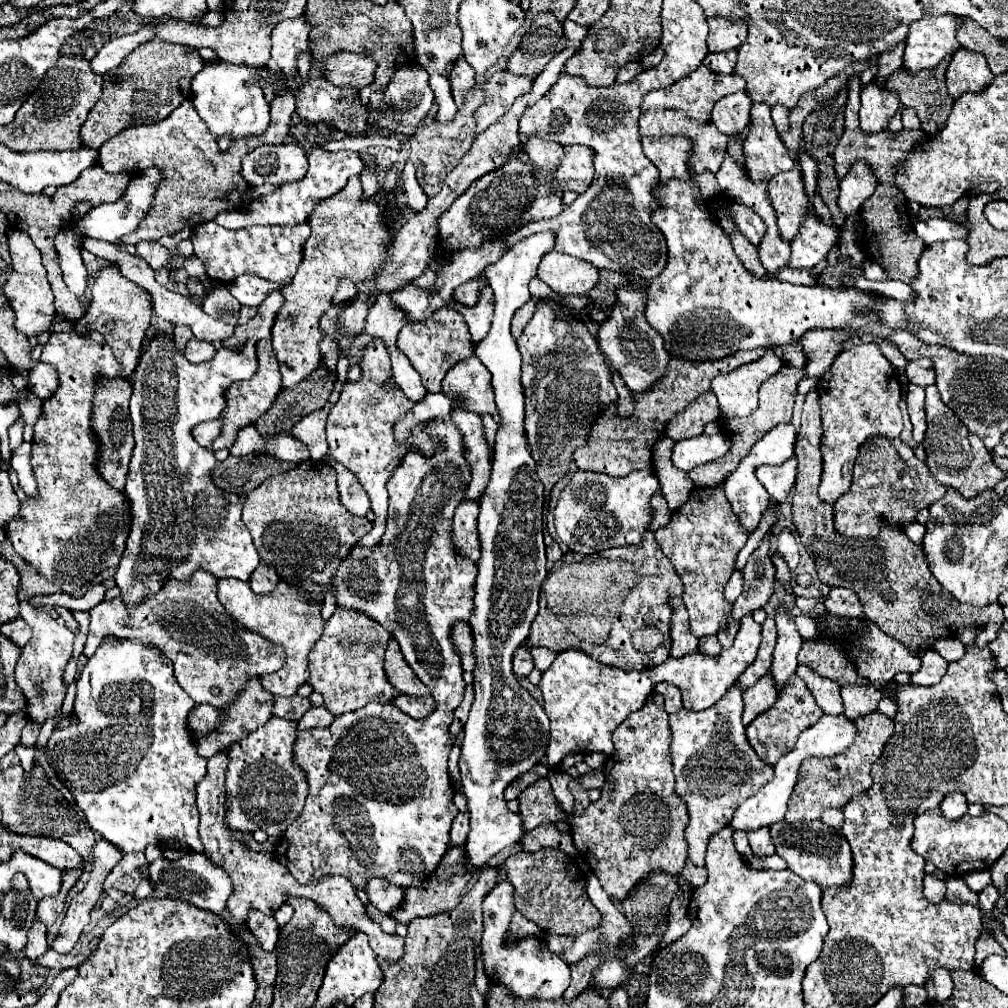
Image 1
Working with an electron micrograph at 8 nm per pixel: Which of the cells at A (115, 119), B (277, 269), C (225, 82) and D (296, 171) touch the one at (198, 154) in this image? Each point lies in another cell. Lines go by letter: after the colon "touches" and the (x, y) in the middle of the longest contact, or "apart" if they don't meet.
A: touches (142, 124)
B: touches (203, 222)
C: touches (202, 118)
D: touches (249, 153)

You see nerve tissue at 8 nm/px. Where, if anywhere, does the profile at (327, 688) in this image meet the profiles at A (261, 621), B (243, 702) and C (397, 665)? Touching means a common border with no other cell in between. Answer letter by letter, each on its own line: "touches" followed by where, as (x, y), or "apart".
A: touches (310, 652)
B: apart
C: touches (384, 668)

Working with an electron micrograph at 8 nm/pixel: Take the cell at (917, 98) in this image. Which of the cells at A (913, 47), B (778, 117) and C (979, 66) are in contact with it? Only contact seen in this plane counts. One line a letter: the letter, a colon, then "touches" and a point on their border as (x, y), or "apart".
A: touches (925, 69)
B: apart
C: touches (945, 81)

